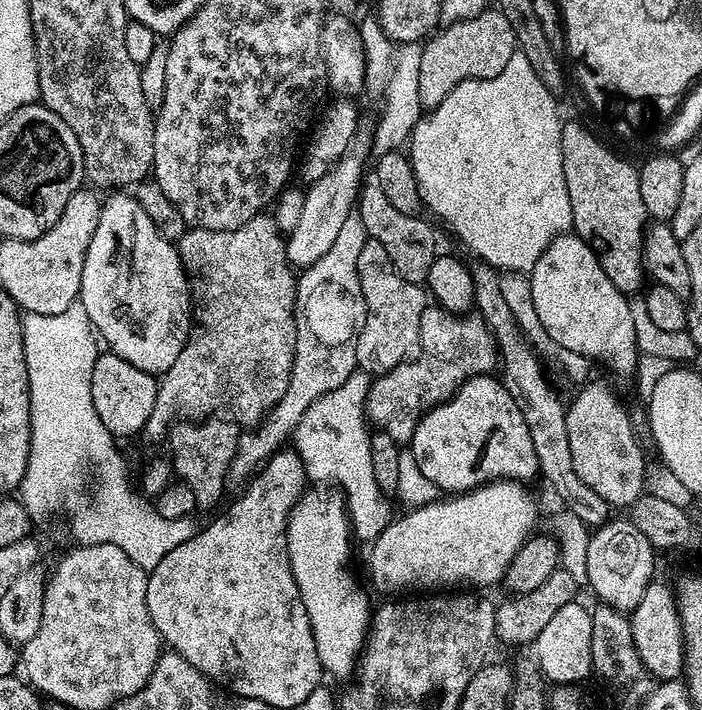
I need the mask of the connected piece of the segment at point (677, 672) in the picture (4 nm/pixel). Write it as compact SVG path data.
M656 578L646 586L646 594L642 594L638 606L630 613L630 634L638 650L638 658L642 658L642 666L646 666L653 678L663 682L681 675L684 668L684 635L671 583L663 584L660 578Z

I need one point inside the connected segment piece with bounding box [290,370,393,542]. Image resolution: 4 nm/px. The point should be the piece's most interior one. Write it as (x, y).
(333, 438)

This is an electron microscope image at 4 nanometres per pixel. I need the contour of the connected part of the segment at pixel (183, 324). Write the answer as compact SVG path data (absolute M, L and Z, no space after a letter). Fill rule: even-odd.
M116 190L109 200L105 199L100 205L100 225L98 230L94 230L94 238L90 242L90 246L86 250L86 262L82 266L84 273L84 286L82 289L82 303L86 314L92 320L92 327L99 339L104 340L107 351L114 352L118 358L126 358L126 362L130 362L130 366L138 366L142 370L146 370L154 377L164 375L164 369L172 365L172 360L178 358L180 353L180 345L188 341L188 333L190 331L190 289L188 287L188 276L182 270L179 251L174 247L173 241L162 238L162 234L158 234L154 230L154 222L150 222L146 210L142 210L142 206L138 206L138 202L131 195L128 196L127 191Z

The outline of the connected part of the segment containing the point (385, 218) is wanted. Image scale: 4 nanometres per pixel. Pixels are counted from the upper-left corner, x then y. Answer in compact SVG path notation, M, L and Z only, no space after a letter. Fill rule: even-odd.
M368 182L360 189L360 195L355 205L355 211L362 218L362 226L366 226L369 237L382 242L386 254L390 254L390 262L394 262L394 270L402 274L410 282L423 285L428 279L430 262L438 255L436 248L436 232L423 220L423 215L402 214L397 210L382 191L382 186Z

